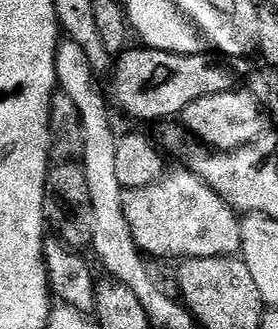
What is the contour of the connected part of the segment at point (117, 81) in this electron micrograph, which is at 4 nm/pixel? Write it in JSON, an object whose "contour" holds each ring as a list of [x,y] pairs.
{"contour":[[[137,47],[123,51],[113,61],[109,73],[110,94],[108,92],[113,107],[118,107],[134,120],[169,121],[196,102],[196,98],[235,91],[240,84],[238,76],[246,76],[250,72],[249,59],[241,56],[224,56],[212,51],[180,54]]]}

